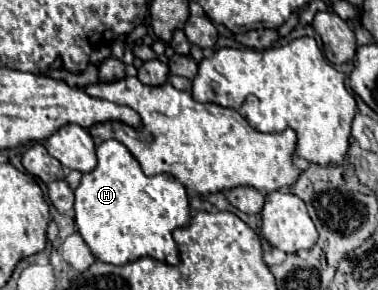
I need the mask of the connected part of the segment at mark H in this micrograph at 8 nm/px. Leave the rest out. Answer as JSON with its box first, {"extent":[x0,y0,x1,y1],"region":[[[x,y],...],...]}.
{"extent":[75,139,191,265],"region":[[[115,139],[97,145],[97,167],[81,177],[75,189],[75,225],[93,255],[111,265],[125,265],[141,257],[177,265],[179,253],[171,231],[191,219],[185,187],[171,175],[147,177],[129,149]]]}

